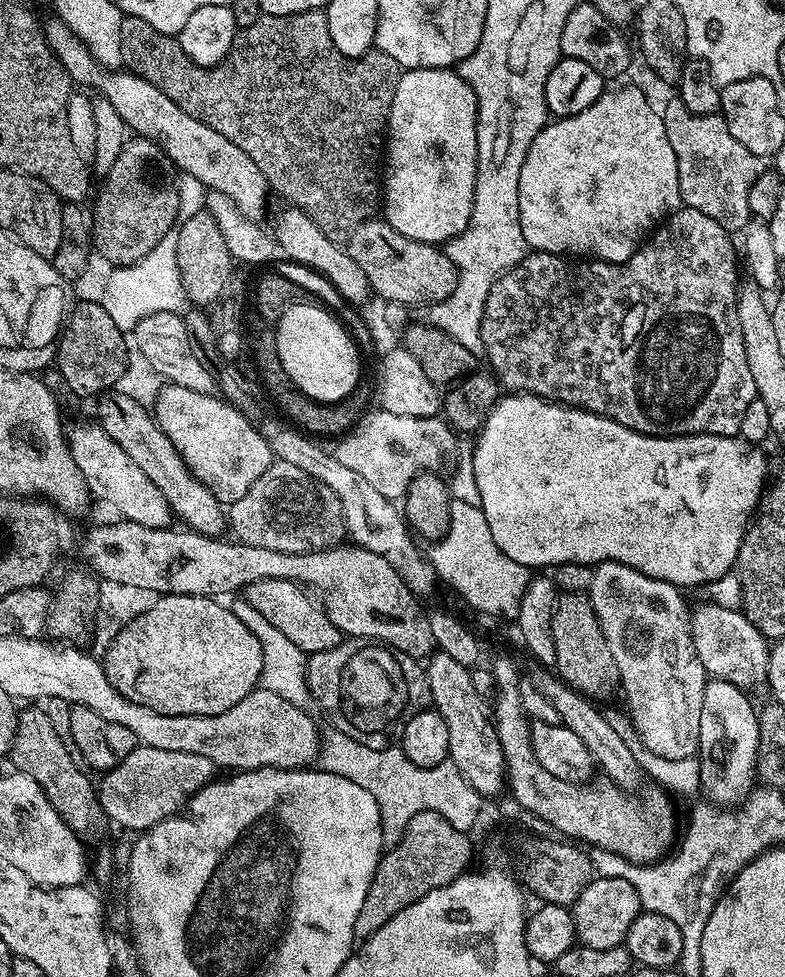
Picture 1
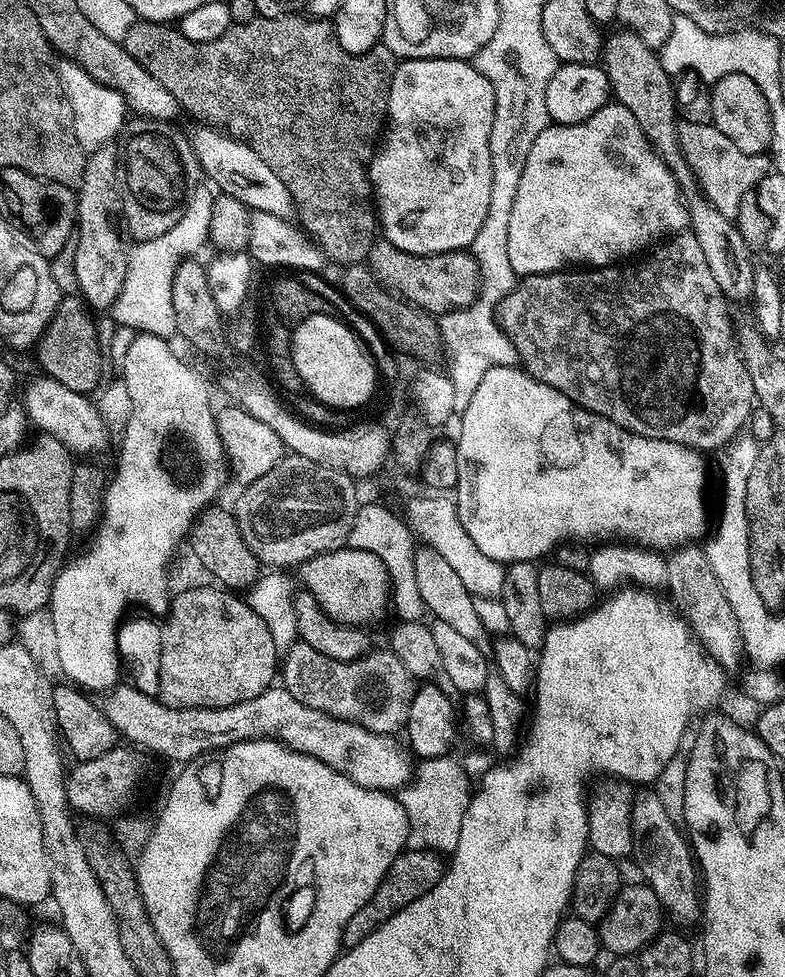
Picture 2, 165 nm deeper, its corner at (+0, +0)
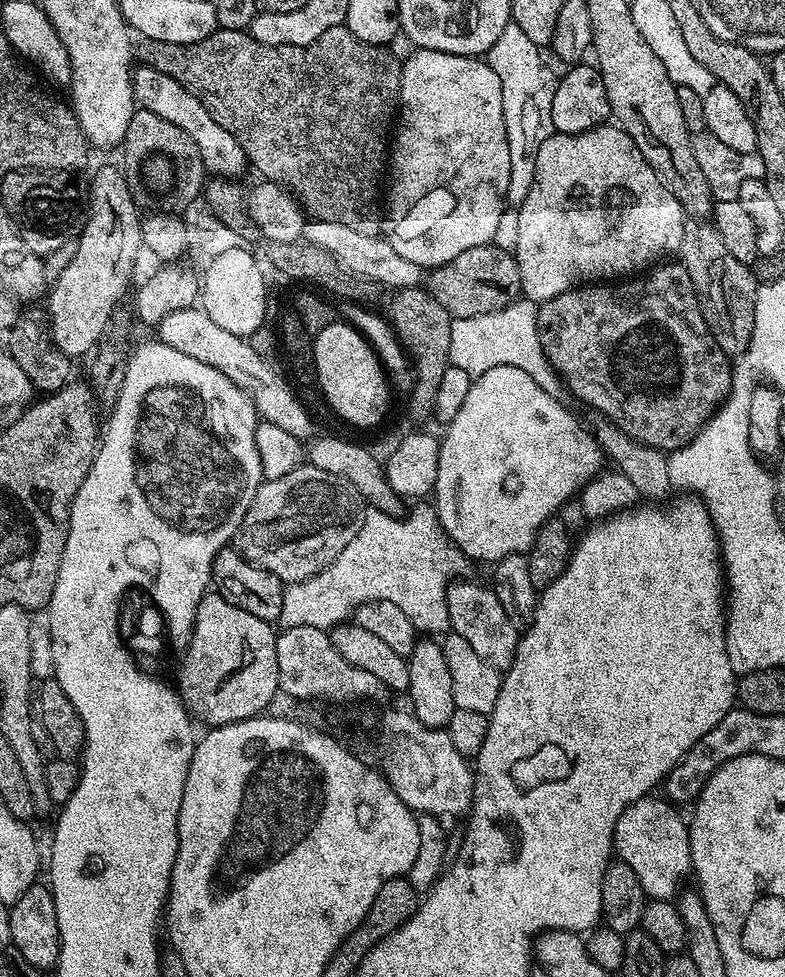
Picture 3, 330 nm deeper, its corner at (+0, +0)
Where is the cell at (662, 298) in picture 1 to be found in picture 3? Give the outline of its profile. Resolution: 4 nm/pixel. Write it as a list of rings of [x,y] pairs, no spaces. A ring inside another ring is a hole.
[[[679,262],[664,263],[657,263],[631,282],[593,282],[587,286],[572,288],[569,292],[563,292],[554,298],[543,301],[536,313],[536,325],[544,356],[551,364],[552,371],[560,377],[565,389],[568,387],[582,403],[597,408],[604,415],[601,417],[605,421],[622,429],[630,439],[651,448],[659,448],[661,452],[667,454],[676,451],[677,448],[687,448],[688,443],[698,435],[704,423],[723,404],[724,399],[732,390],[732,364],[729,357],[725,356],[723,350],[718,346],[718,342],[712,337],[712,330],[704,317],[701,297],[696,295],[696,288],[692,285],[690,274]]]

